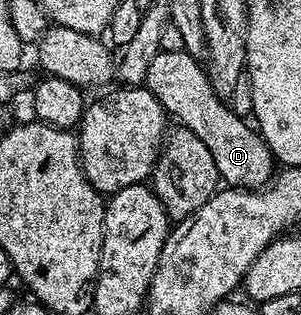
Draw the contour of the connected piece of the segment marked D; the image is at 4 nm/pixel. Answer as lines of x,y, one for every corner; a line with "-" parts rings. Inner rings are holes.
159,50
156,56
152,56
152,64
148,64
148,72
144,83
146,89
151,90
156,100
162,105
163,110
171,119
174,118
179,127
191,130
200,141
212,152
212,160
216,160
216,172
219,179
227,187
236,190
259,190
266,185
276,173
276,159
268,148
268,144
262,139
261,134
245,117
236,115
218,93
212,88
210,77
206,74
206,67
195,55
187,50
180,52

